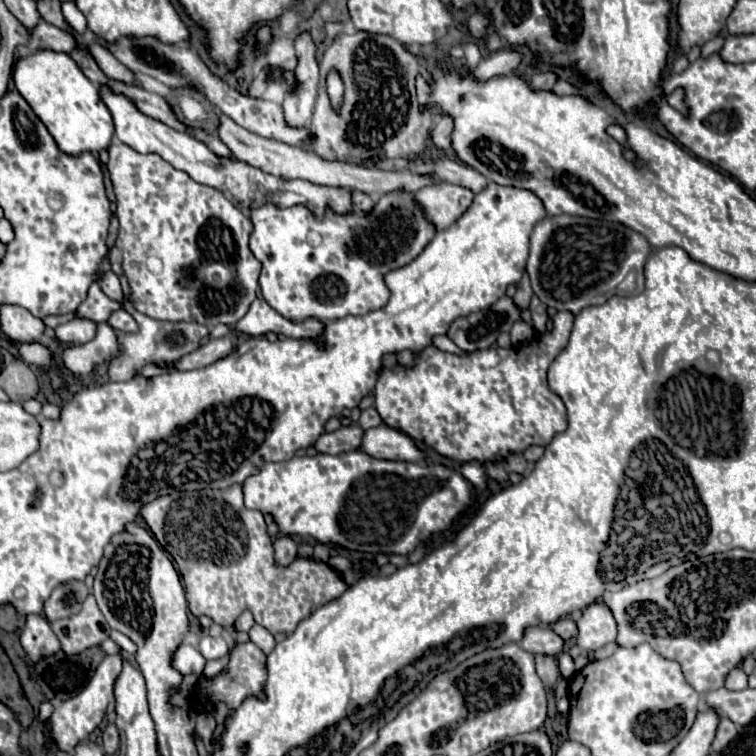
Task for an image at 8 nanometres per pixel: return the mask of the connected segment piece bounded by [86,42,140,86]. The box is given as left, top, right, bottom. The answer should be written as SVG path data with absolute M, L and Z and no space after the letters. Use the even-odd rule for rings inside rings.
M88 42L88 44L86 44L86 50L88 50L88 54L96 60L98 68L106 74L106 78L116 80L116 82L124 82L124 84L140 86L140 82L136 80L134 72L128 70L126 66L122 66L106 48L102 48L102 46L96 44L96 42Z

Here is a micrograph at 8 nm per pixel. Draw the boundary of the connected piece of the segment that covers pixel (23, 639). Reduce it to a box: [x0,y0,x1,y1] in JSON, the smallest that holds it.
[20,614,60,664]

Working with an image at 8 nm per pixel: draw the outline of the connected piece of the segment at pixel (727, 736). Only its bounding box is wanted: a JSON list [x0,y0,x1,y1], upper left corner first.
[712,716,738,752]

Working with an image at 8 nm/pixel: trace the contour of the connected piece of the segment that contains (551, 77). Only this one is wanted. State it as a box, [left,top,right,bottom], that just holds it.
[530,70,558,90]

